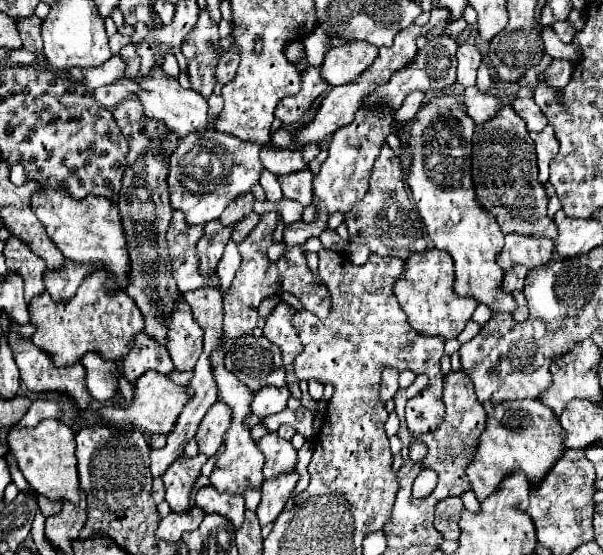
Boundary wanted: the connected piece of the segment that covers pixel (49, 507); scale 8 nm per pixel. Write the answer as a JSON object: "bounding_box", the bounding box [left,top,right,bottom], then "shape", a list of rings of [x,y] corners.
{"bounding_box":[38,496,60,518],"shape":[[[40,496],[38,498],[38,504],[40,504],[40,512],[48,518],[48,516],[52,516],[52,514],[58,514],[60,512],[60,504],[56,504],[56,502],[50,502],[46,496]]]}

